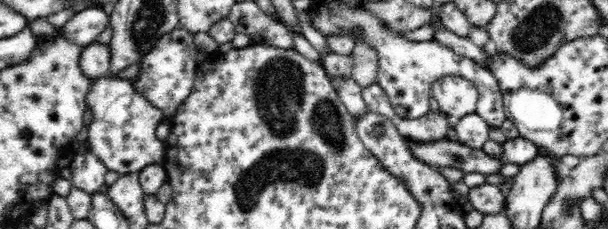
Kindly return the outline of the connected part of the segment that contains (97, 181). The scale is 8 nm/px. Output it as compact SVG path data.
M78 153L70 161L72 170L72 186L86 193L98 193L104 185L104 175L108 169L92 153Z

